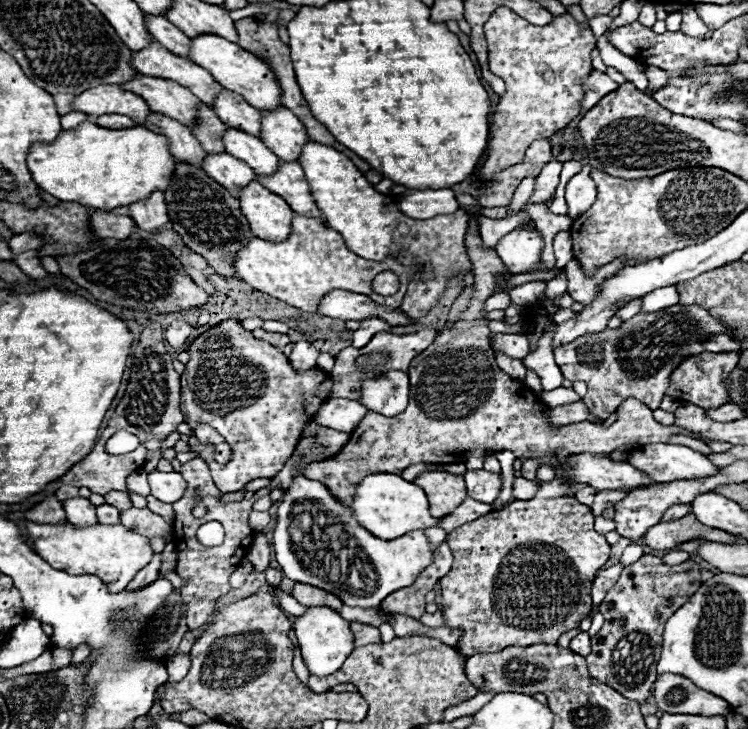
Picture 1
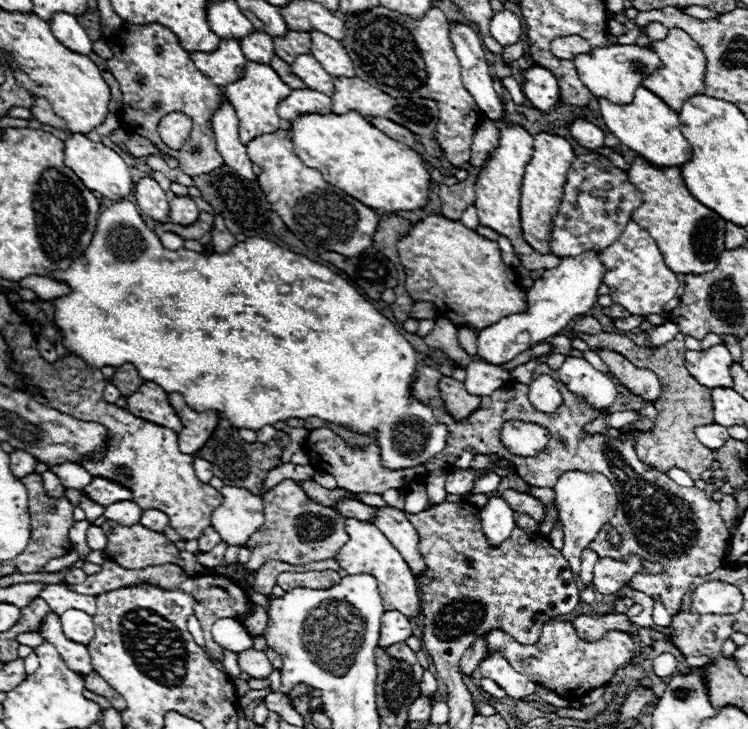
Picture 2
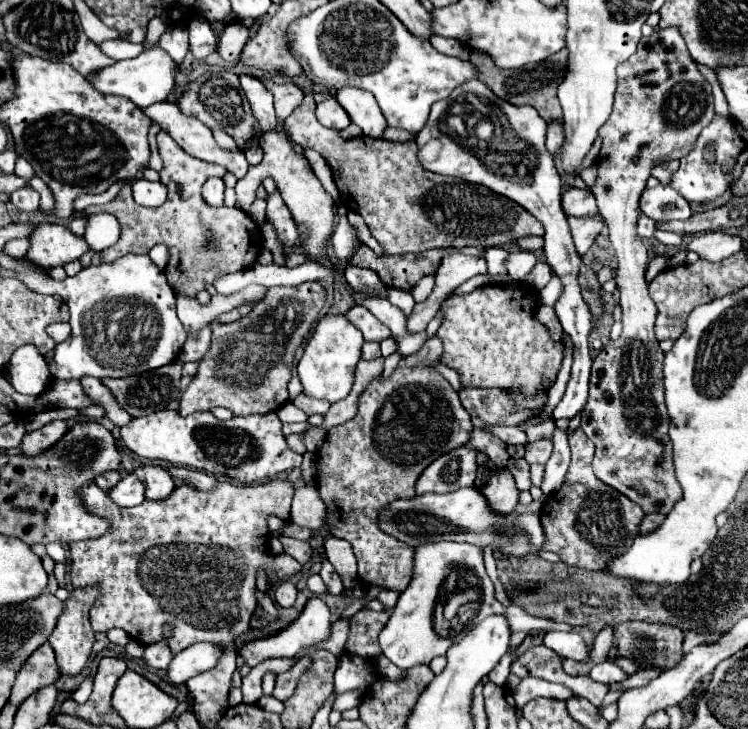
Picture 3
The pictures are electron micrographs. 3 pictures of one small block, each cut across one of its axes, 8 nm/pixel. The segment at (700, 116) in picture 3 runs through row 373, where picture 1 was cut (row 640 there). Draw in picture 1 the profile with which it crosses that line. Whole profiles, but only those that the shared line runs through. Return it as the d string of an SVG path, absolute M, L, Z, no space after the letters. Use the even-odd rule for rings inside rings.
M646 554L646 558L626 566L600 604L606 622L598 636L592 636L592 652L586 656L590 676L610 684L630 700L644 702L656 682L656 662L662 652L664 624L686 600L690 600L700 584L700 566L692 560L666 566L662 558Z

